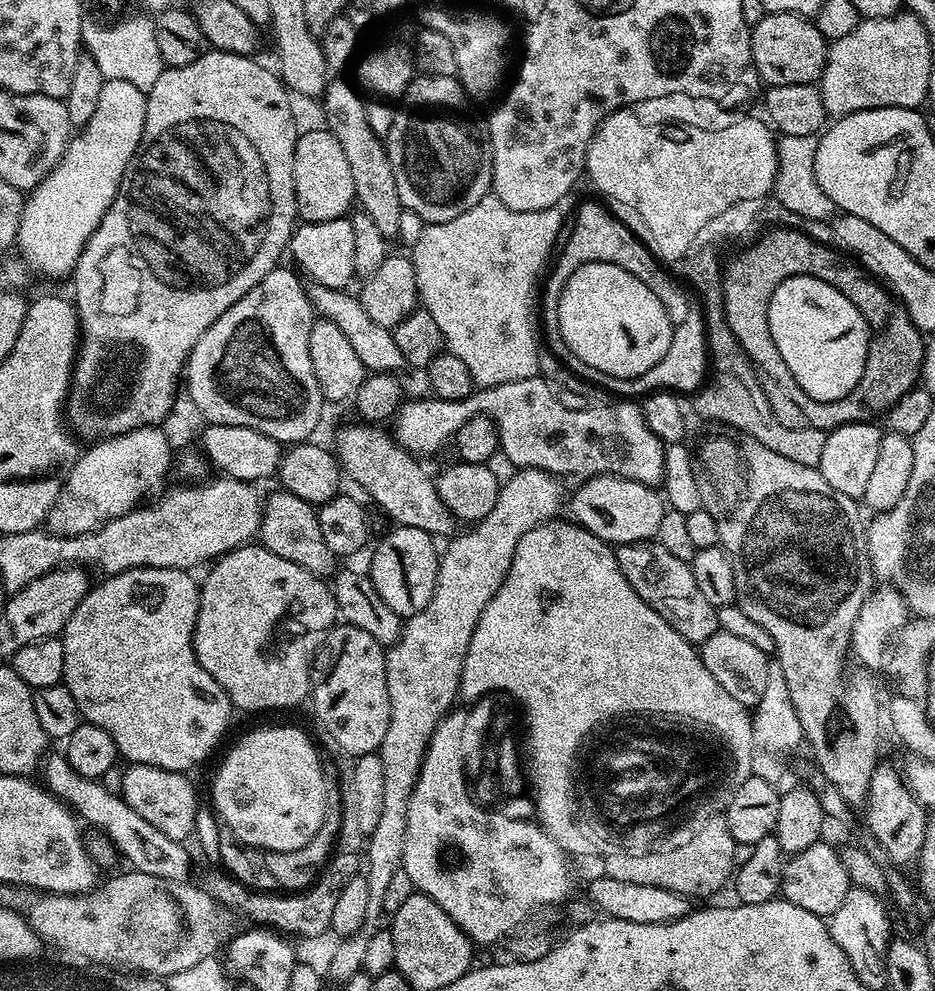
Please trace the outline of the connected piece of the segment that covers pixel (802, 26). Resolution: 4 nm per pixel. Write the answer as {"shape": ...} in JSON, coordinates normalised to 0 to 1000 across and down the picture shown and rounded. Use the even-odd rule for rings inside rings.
{"shape":[[[822,12],[815,22],[803,25],[804,58],[814,82],[821,87],[873,85],[881,74],[887,41],[863,16],[848,12]]]}

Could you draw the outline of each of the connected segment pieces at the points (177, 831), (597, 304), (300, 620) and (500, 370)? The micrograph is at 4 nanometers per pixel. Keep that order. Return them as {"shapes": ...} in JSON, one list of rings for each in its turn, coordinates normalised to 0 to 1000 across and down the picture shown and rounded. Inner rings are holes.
{"shapes":[[[[137,771],[134,776],[128,783],[127,802],[133,804],[144,819],[152,821],[152,825],[156,825],[160,834],[173,838],[178,846],[200,849],[200,844],[202,846],[207,841],[212,816],[210,795],[200,787],[202,784],[196,779],[183,779],[155,771]]],[[[631,264],[618,268],[605,285],[597,305],[597,325],[593,329],[597,342],[615,362],[621,363],[625,370],[640,373],[645,379],[657,381],[678,381],[691,377],[717,353],[717,341],[721,330],[720,320],[714,320],[714,311],[706,304],[698,288],[692,283],[678,281],[665,268],[648,264]]],[[[274,547],[241,557],[222,575],[222,582],[214,589],[212,624],[205,641],[210,666],[216,676],[237,692],[253,715],[295,718],[298,714],[317,714],[324,706],[326,709],[332,702],[335,661],[347,646],[347,639],[361,626],[354,592],[343,582],[332,579],[332,575],[289,559],[289,555]]],[[[523,196],[507,208],[503,208],[498,216],[481,220],[481,224],[455,225],[447,244],[439,247],[443,281],[449,294],[448,306],[458,314],[460,321],[468,325],[476,352],[494,361],[494,365],[498,365],[503,381],[510,393],[554,385],[558,381],[567,381],[576,376],[580,354],[578,355],[578,343],[573,340],[575,284],[604,229],[603,218],[599,213],[598,209],[594,209],[551,214],[539,207],[529,196]]]]}

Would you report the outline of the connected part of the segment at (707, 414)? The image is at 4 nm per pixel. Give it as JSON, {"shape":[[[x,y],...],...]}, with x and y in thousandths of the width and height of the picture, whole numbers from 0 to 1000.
{"shape":[[[749,242],[749,246],[744,246],[740,254],[736,254],[736,262],[732,262],[727,270],[736,274],[735,286],[749,298],[748,314],[751,316],[757,346],[759,374],[752,390],[739,401],[740,410],[745,418],[753,424],[767,424],[770,427],[767,429],[774,432],[787,432],[790,436],[802,438],[802,442],[811,442],[815,450],[828,454],[828,458],[836,458],[836,462],[845,462],[845,466],[876,472],[886,437],[877,432],[872,432],[870,436],[863,436],[861,432],[846,433],[832,426],[827,405],[821,405],[821,400],[813,388],[814,380],[810,372],[794,353],[789,341],[785,341],[781,325],[776,325],[772,258],[761,258],[757,242]]]}

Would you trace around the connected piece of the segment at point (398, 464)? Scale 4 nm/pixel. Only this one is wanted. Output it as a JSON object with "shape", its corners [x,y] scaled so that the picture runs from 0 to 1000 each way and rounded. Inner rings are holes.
{"shape":[[[380,426],[372,428],[359,440],[359,452],[357,459],[364,465],[364,470],[369,481],[372,480],[385,492],[394,495],[394,501],[429,533],[446,533],[456,535],[464,543],[479,543],[489,536],[490,526],[477,510],[466,493],[466,485],[463,477],[453,476],[453,472],[448,463],[435,456],[428,449],[418,435],[410,436],[412,433],[406,430],[399,430],[394,426]]]}

